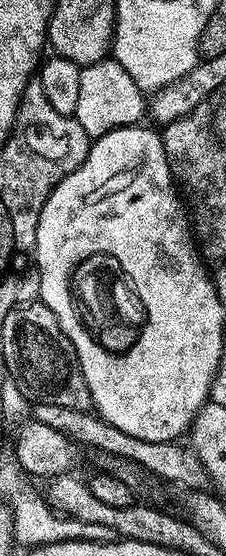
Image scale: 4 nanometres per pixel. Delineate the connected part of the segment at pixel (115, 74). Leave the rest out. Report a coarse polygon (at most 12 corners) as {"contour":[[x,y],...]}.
{"contour":[[114,57],[82,68],[87,135],[136,126],[145,93]]}

